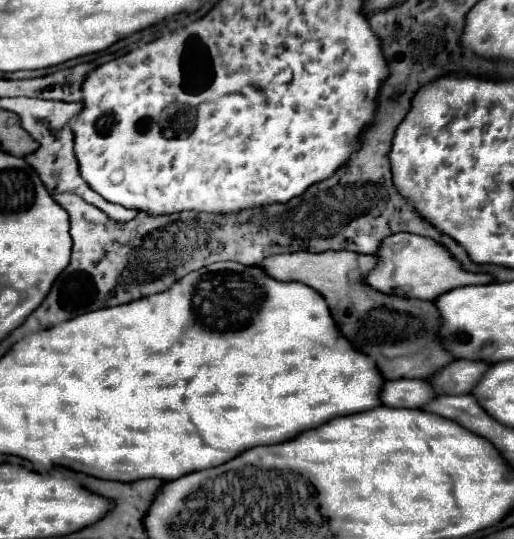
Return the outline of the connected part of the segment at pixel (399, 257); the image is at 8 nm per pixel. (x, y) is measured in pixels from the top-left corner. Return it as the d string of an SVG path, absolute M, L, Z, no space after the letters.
M397 233L391 235L383 241L381 249L377 251L379 255L379 265L369 273L367 281L377 289L385 293L397 293L397 295L407 295L407 297L417 297L417 299L437 299L439 295L455 289L455 287L465 287L465 285L483 285L495 281L493 275L489 273L471 273L465 271L459 261L449 253L449 249L441 243L437 243L431 237L421 237L413 233Z

